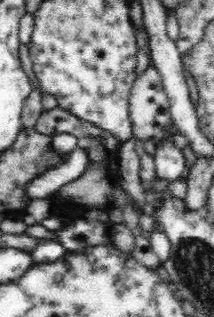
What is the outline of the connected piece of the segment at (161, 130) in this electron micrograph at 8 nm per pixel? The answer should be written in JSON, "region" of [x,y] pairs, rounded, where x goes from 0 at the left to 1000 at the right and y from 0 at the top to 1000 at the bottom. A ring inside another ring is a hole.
{"region":[[[696,205],[631,246],[598,360],[617,382],[617,420],[654,442],[720,438],[743,448],[799,442],[790,401],[804,391],[794,319],[771,293],[734,218]]]}

